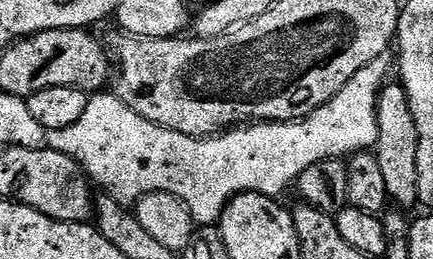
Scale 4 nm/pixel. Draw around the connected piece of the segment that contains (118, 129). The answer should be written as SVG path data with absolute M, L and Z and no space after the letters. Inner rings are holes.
M389 54L376 57L376 61L372 61L364 69L360 69L360 73L356 73L356 77L352 77L352 81L348 81L348 85L344 85L344 89L340 89L340 93L336 93L336 97L332 97L332 101L328 101L323 107L316 109L316 113L312 113L307 119L299 119L293 123L255 123L253 125L243 125L237 129L231 130L229 133L216 135L209 139L193 139L184 133L176 133L172 129L164 129L152 121L144 121L144 117L140 117L140 113L136 113L128 105L124 105L124 101L120 101L117 94L110 93L110 95L106 95L107 93L94 93L87 98L86 108L84 109L84 114L80 116L80 121L76 121L76 125L68 125L68 129L56 129L55 131L49 132L48 143L53 150L64 153L68 157L72 157L76 160L76 162L82 166L82 170L86 172L87 176L89 176L97 186L99 183L99 185L102 186L99 188L101 188L105 194L116 197L116 201L127 205L134 205L146 195L167 191L176 197L180 197L180 201L184 201L184 205L188 205L188 209L192 213L195 224L214 225L222 218L224 209L236 195L260 193L261 195L269 195L271 197L282 197L282 194L284 194L289 187L291 190L291 188L297 184L300 173L304 173L304 169L310 168L311 165L316 165L316 161L342 159L343 157L356 155L360 151L371 150L378 142L378 95L391 78L390 67L392 71L392 59Z

